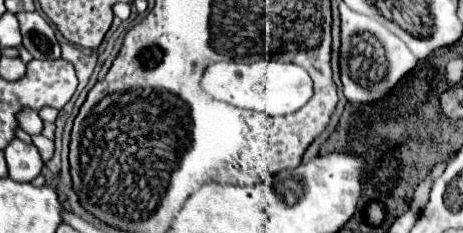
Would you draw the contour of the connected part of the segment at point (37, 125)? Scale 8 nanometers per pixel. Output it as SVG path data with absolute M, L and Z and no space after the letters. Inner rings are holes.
M23 107L19 113L17 113L17 123L19 127L29 133L29 135L39 135L43 131L43 121L39 117L39 111L31 109L31 107Z

